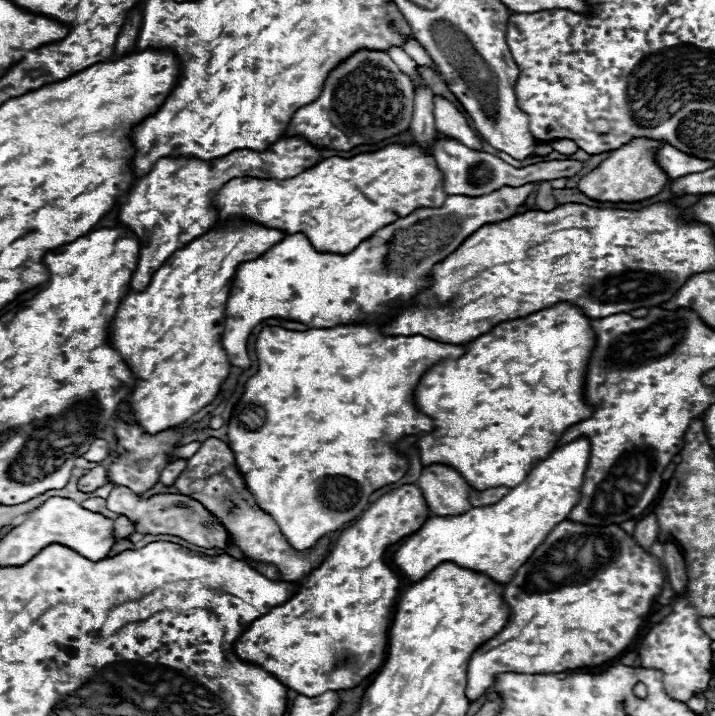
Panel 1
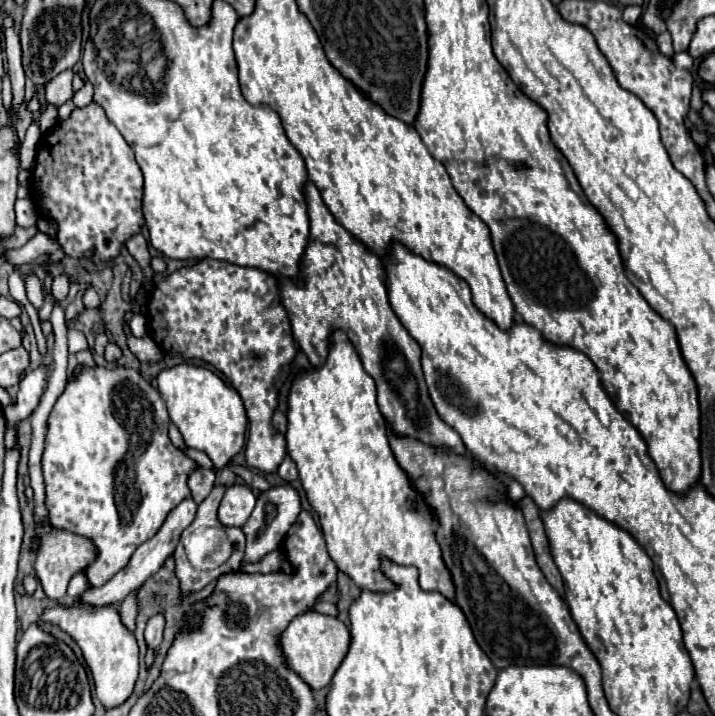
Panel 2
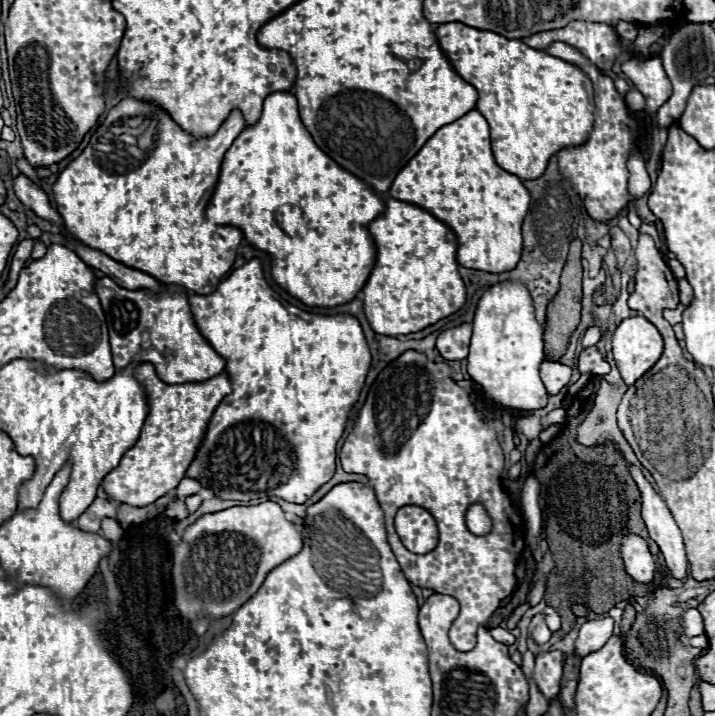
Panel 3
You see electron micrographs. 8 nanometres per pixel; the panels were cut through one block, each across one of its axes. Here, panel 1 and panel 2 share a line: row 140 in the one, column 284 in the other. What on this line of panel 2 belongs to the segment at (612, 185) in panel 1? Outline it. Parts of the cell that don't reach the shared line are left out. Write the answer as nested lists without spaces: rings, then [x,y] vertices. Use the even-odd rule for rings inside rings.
[[[306,610],[286,626],[280,636],[280,644],[288,668],[292,668],[310,688],[318,690],[330,684],[338,664],[342,662],[342,656],[346,656],[346,648],[350,644],[350,630],[334,616],[326,616],[316,610]]]

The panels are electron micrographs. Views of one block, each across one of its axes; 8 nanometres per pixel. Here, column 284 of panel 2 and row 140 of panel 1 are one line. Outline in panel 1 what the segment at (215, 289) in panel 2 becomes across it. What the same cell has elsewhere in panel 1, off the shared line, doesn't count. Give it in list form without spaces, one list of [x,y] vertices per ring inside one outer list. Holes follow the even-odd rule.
[[[360,50],[354,56],[350,56],[344,64],[340,64],[336,70],[330,72],[320,98],[312,104],[306,104],[294,114],[286,130],[286,136],[304,136],[306,140],[322,148],[352,150],[358,144],[374,144],[408,130],[412,112],[414,112],[414,88],[410,78],[398,70],[398,66],[390,60],[386,52]],[[454,138],[436,140],[434,158],[438,160],[438,168],[444,172],[444,192],[446,194],[464,194],[464,196],[482,196],[482,194],[494,192],[496,188],[502,188],[504,184],[520,186],[520,184],[538,182],[538,180],[570,178],[582,168],[580,160],[548,160],[548,162],[526,166],[526,168],[514,168],[506,164],[504,160],[500,160],[498,156],[492,156],[488,152],[474,152]]]

